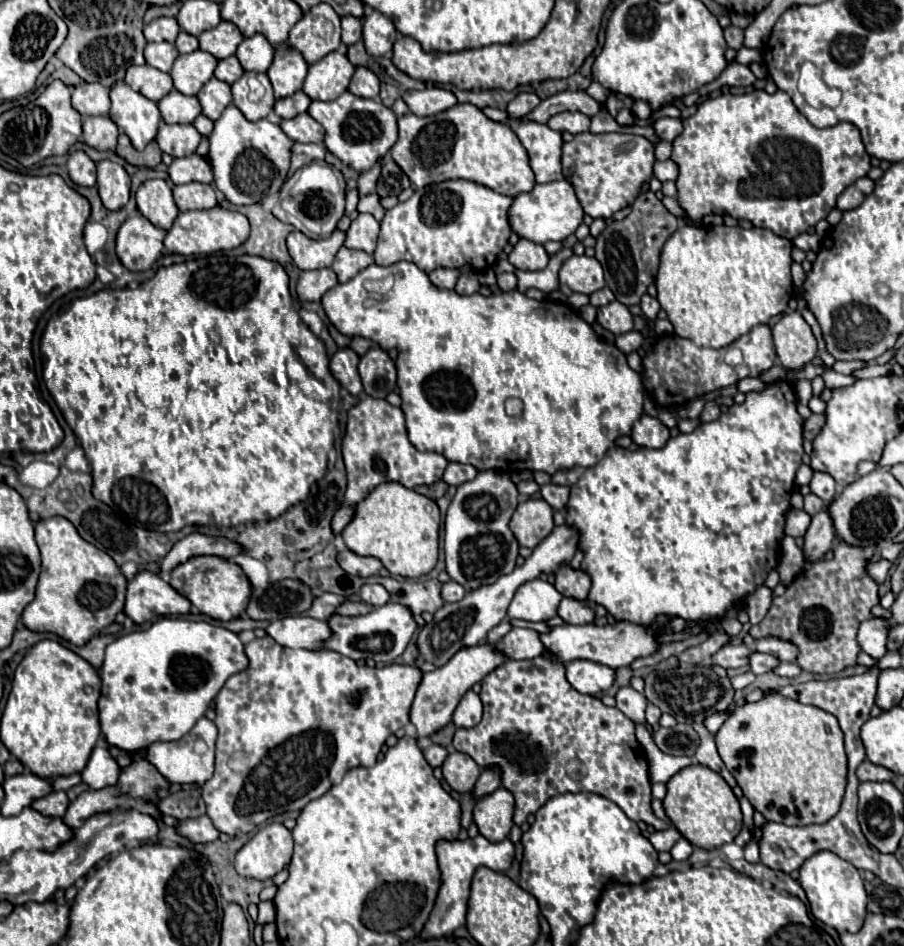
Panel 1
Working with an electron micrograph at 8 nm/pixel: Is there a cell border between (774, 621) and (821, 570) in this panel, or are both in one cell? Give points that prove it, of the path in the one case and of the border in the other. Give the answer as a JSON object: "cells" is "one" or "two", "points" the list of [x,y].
{"cells":"one","points":[[810,574]]}

